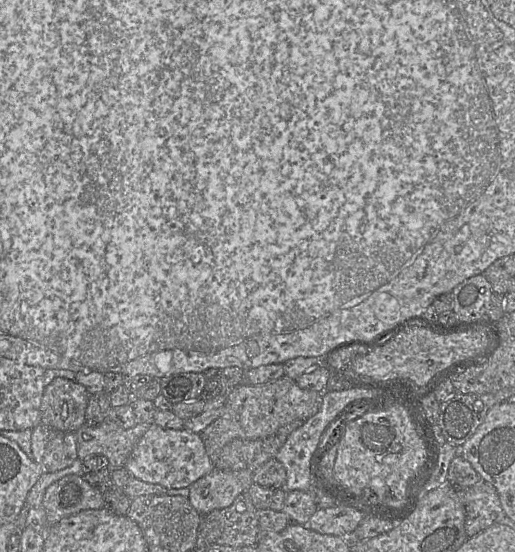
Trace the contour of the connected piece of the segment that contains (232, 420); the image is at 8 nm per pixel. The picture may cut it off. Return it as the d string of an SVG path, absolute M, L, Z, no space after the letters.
M282 376L268 383L253 385L247 382L227 390L224 413L208 425L200 437L214 464L221 449L235 438L255 440L275 433L280 427L315 415L322 404L322 393L300 388L295 380Z

